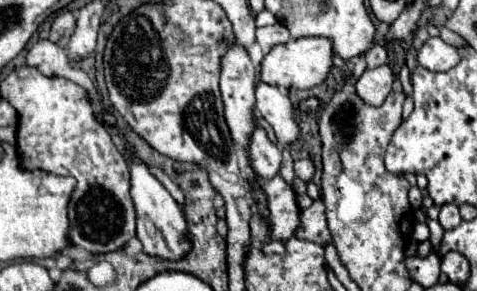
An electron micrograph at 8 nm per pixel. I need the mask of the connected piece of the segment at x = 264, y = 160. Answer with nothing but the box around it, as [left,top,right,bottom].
[251,127,281,179]

